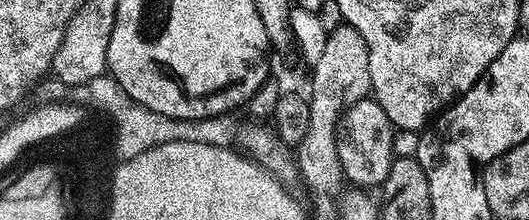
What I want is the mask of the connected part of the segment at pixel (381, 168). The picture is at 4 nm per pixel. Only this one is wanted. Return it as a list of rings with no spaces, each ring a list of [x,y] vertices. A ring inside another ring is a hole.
[[[371,96],[363,97],[358,103],[354,103],[340,117],[340,125],[336,128],[336,142],[338,143],[338,159],[342,163],[345,182],[349,186],[361,185],[362,188],[368,189],[371,185],[376,187],[383,186],[388,172],[391,169],[394,160],[394,139],[396,133],[382,107]]]

